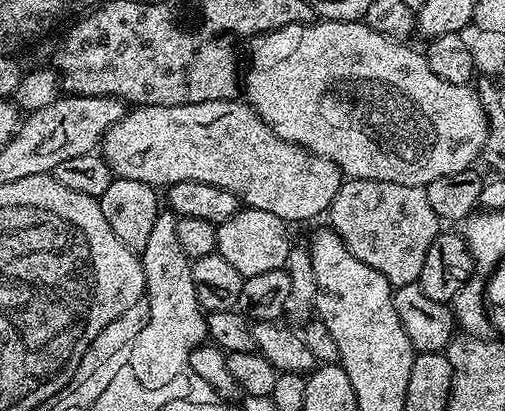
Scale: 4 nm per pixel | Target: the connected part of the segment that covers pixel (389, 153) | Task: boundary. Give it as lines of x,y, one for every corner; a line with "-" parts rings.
315,20
310,24
294,22
270,30
268,34
256,34
250,39
249,45
251,55
247,58
247,75
244,78
242,75
241,78
247,105
259,113
261,120
265,120
265,124
269,124
269,128
277,136
281,136
281,140
297,144
318,158
329,160
339,169
340,174
347,178
385,180
393,184
409,184
425,188
441,176
453,176
453,172
465,172
476,165
475,158
477,162
487,135
487,114
483,111
478,93
471,86
449,84
449,80
441,80
441,76
436,76
433,68
429,68
426,57
420,51
418,54
413,47
407,46
411,44
406,41
381,36
381,32
373,32
373,28
369,28
362,20
353,22

